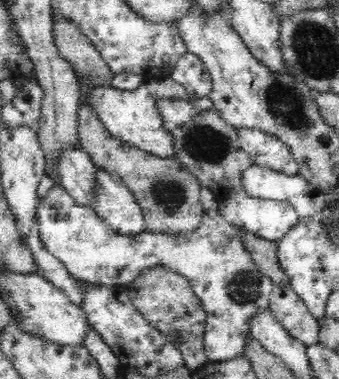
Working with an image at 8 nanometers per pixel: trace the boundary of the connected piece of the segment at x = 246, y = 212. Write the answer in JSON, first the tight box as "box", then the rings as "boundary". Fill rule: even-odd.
{"box":[217,188,298,242],"boundary":[[[244,188],[232,191],[228,195],[217,198],[220,216],[228,220],[240,234],[257,234],[258,237],[270,242],[278,242],[296,223],[298,213],[288,202],[274,201],[262,198],[253,198]]]}

